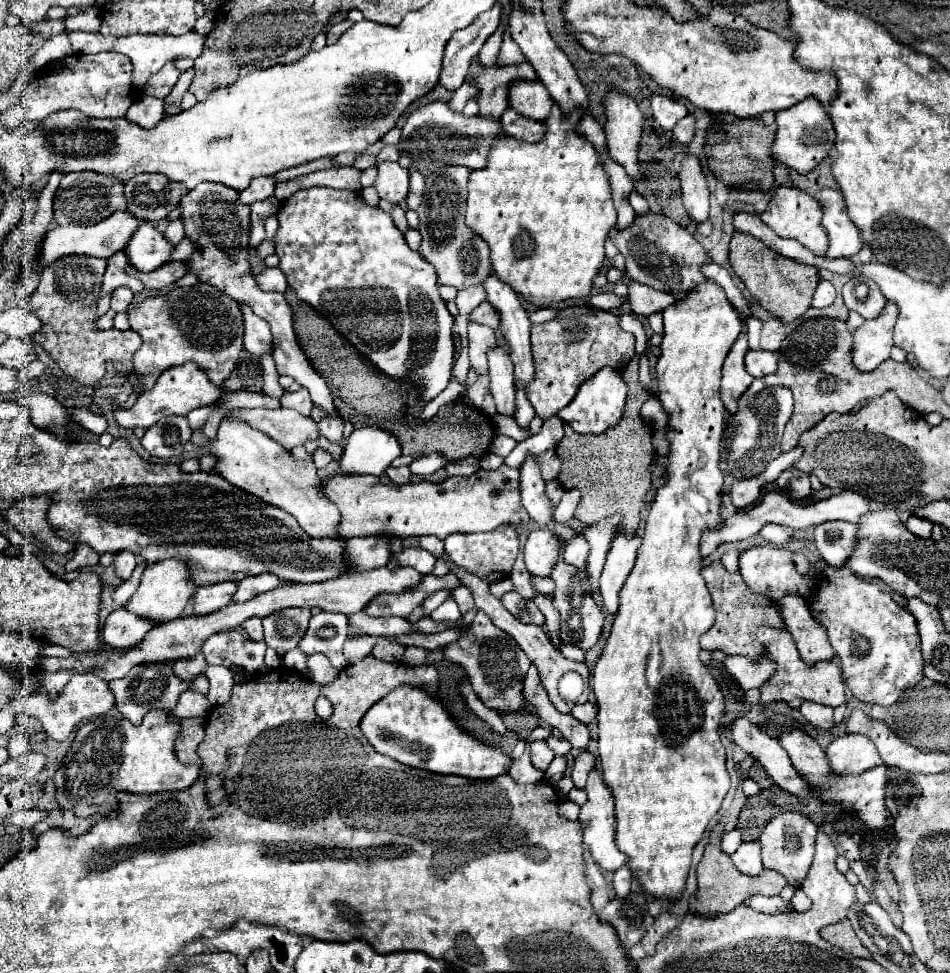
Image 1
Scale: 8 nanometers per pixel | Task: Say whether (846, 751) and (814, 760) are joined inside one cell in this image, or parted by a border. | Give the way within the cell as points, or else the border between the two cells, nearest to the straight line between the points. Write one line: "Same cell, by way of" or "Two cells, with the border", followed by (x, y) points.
Two cells, with the border (824, 751), (831, 773), (841, 777), (861, 775), (861, 773), (865, 773), (865, 771), (869, 771), (869, 769), (873, 769), (874, 766), (884, 762)

